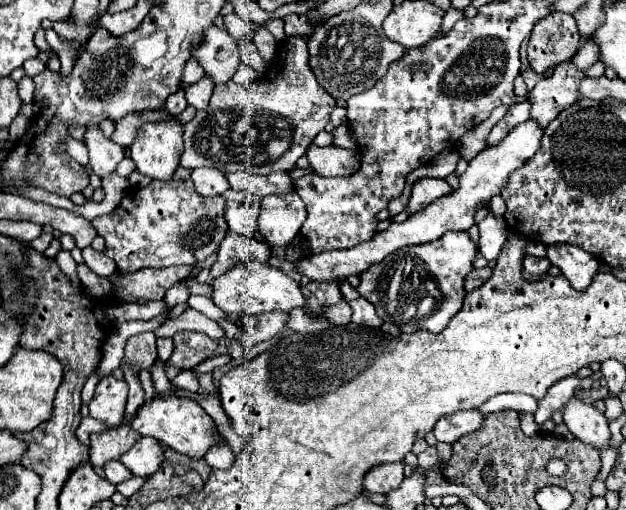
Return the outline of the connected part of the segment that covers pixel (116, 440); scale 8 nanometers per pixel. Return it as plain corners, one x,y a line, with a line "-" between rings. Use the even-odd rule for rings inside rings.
130,426
110,428
100,434
90,436
90,462
94,468
102,468
104,462
116,460
124,450
130,450
142,436

